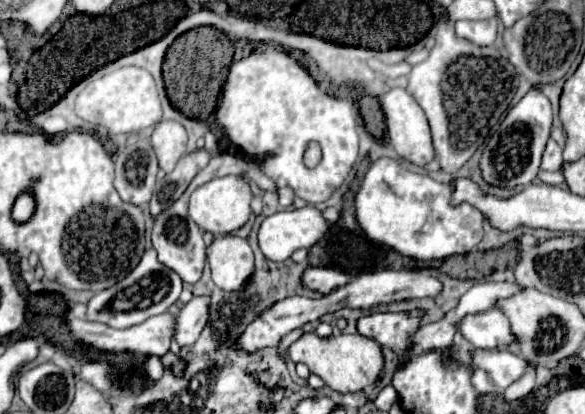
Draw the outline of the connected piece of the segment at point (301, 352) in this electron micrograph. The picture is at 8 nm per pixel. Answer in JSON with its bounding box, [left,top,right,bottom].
[287,332,383,392]

